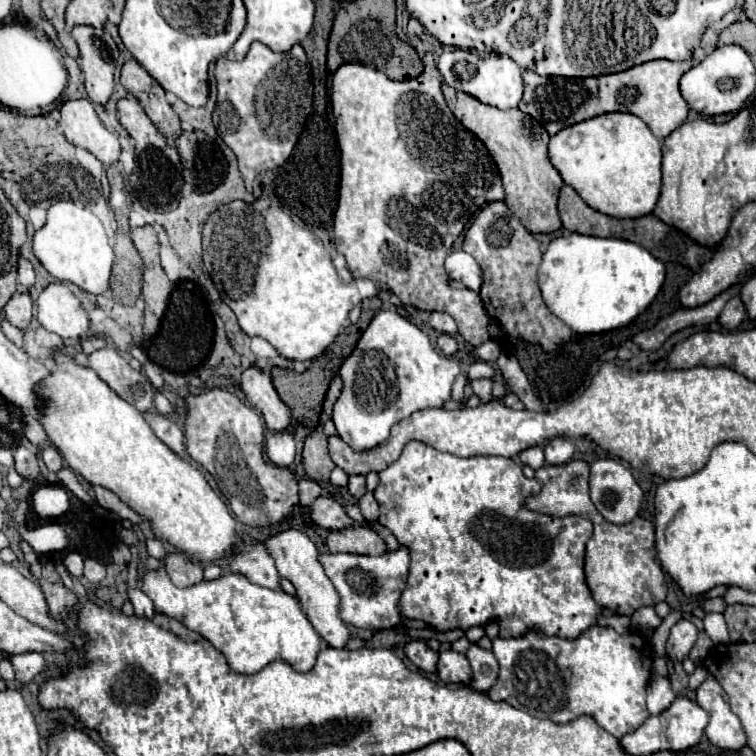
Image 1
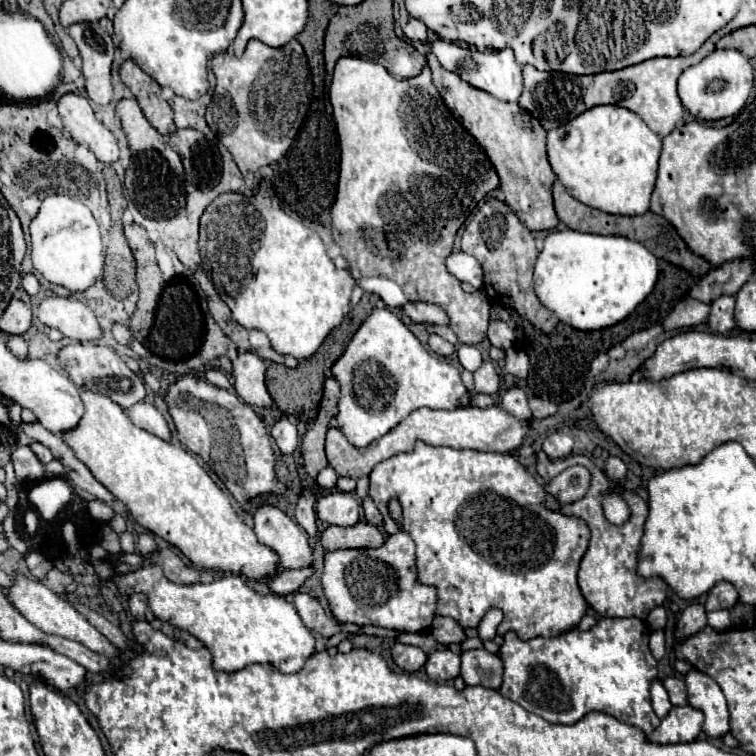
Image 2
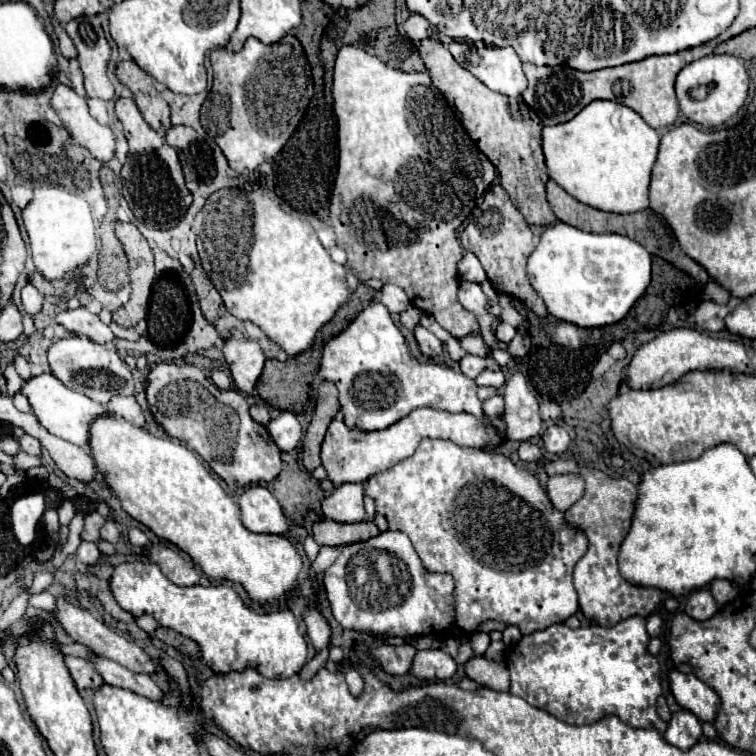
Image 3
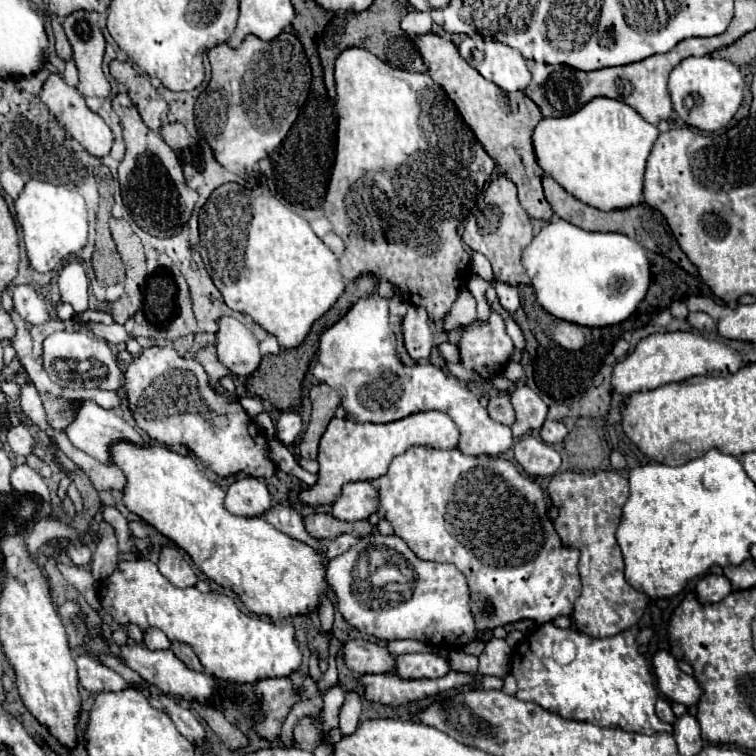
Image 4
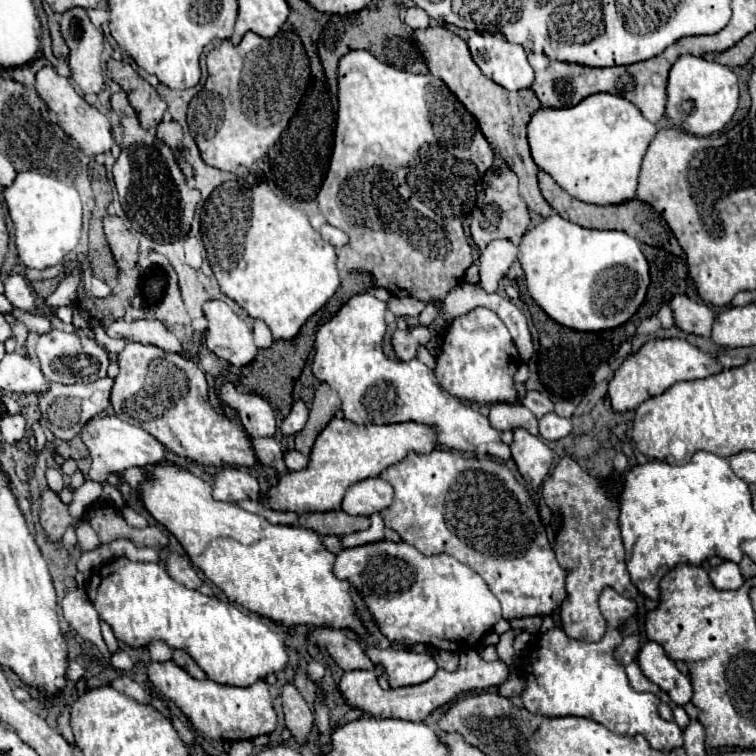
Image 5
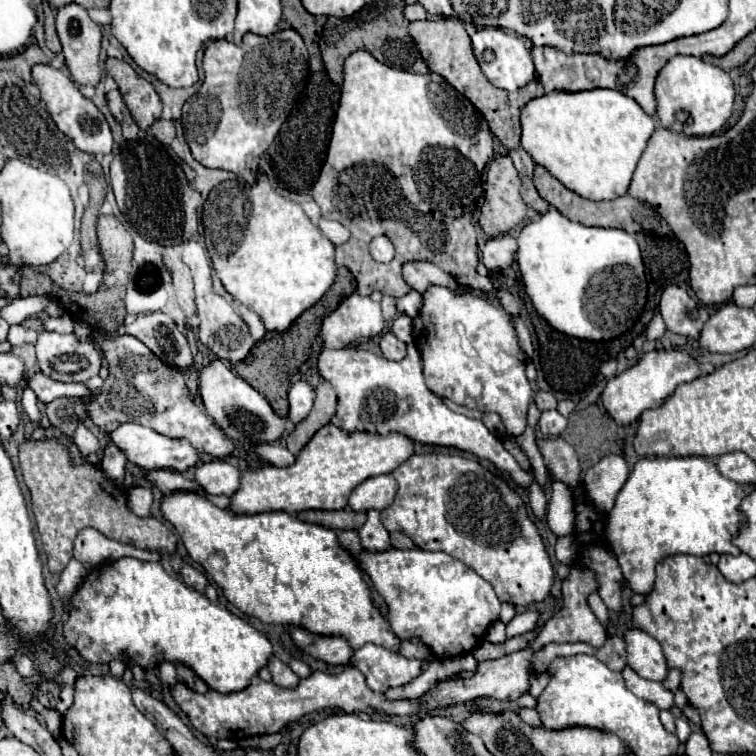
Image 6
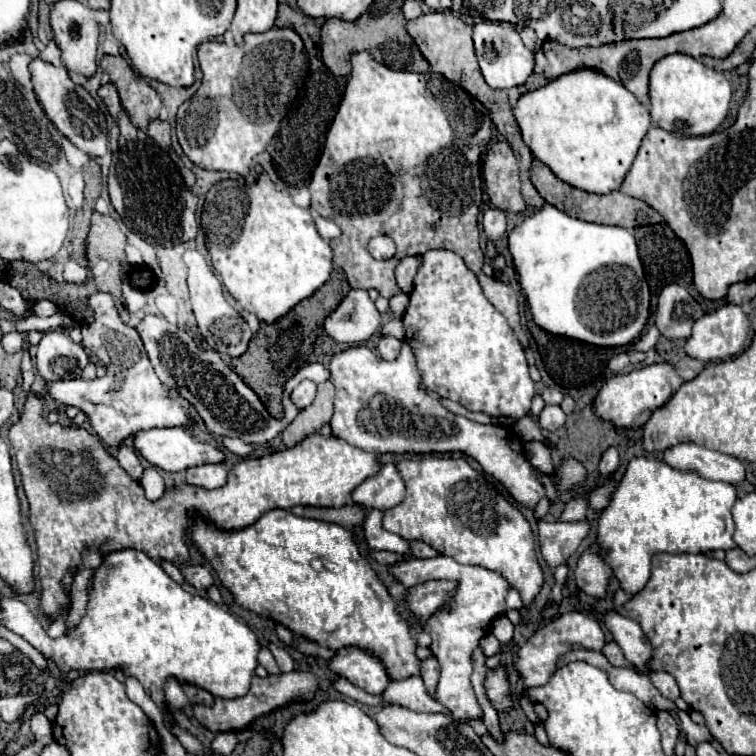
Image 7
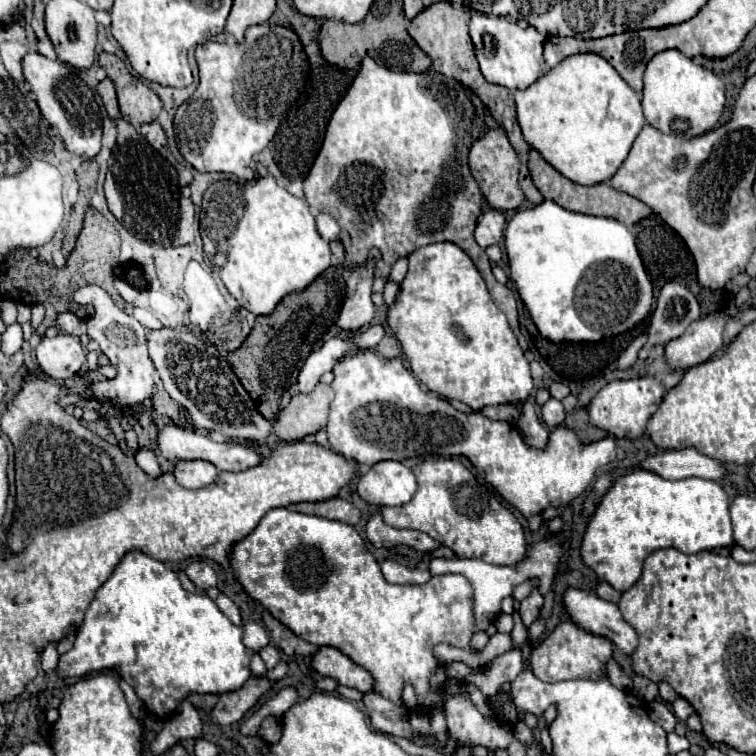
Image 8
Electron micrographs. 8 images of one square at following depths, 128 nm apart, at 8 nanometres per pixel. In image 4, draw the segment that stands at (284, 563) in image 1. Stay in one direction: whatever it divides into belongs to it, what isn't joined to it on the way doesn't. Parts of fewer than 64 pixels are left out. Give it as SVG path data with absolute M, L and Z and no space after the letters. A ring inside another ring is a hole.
M244 476L244 478L236 478L228 486L224 506L232 514L262 516L272 506L272 498L266 484L262 484L262 480Z

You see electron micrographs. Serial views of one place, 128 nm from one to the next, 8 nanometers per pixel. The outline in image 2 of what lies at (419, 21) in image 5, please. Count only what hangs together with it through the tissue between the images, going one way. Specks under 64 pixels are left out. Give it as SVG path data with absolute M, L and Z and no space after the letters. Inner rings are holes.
M410 18L408 24L404 26L404 34L410 38L410 40L418 40L418 42L426 42L426 34L428 34L428 28L424 22L416 20L416 18Z

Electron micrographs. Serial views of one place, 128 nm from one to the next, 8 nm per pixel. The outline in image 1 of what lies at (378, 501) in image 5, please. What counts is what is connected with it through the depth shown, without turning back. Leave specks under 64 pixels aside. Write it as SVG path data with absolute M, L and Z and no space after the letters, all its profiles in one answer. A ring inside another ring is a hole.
M320 496L312 506L310 506L312 522L316 526L328 528L328 530L342 530L354 524L354 520L346 514L344 504L340 504L332 496Z

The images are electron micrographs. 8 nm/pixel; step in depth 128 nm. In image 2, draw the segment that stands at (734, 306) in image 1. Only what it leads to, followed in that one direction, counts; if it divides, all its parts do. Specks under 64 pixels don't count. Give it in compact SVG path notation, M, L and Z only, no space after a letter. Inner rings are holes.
M720 296L710 304L710 316L708 326L718 334L728 334L736 322L734 322L734 296Z

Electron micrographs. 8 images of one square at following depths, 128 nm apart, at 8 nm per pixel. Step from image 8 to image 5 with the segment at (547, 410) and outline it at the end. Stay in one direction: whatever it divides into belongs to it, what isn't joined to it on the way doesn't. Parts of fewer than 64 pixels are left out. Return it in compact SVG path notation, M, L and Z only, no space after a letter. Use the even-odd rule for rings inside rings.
M554 412L540 418L540 436L546 440L560 440L568 436L570 430L572 430L572 422L568 418L560 418Z

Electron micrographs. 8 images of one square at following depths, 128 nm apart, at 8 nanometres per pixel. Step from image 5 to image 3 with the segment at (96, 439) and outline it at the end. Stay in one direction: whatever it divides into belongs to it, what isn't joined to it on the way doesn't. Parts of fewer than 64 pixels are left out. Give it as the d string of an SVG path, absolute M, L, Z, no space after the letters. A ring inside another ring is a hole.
M40 374L40 376L34 376L30 378L28 382L24 382L22 386L22 394L30 400L30 406L38 418L38 422L54 436L58 438L64 438L76 446L82 446L82 448L88 448L90 444L90 424L98 418L98 416L104 416L108 414L108 410L90 400L88 396L80 394L80 392L74 392L72 388L66 388L58 378L54 378L52 374Z

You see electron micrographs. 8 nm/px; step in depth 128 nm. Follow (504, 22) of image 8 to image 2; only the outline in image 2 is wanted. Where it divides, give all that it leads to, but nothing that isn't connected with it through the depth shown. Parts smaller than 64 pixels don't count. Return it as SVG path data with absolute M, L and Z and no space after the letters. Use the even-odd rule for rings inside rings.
M434 40L430 44L430 48L446 70L456 72L460 78L464 78L472 86L486 90L488 94L496 96L498 100L518 102L518 98L522 94L522 70L510 48L498 50L498 52L496 50L494 52L476 52L476 50L472 52L468 46L462 46L456 42L444 42L444 40Z

